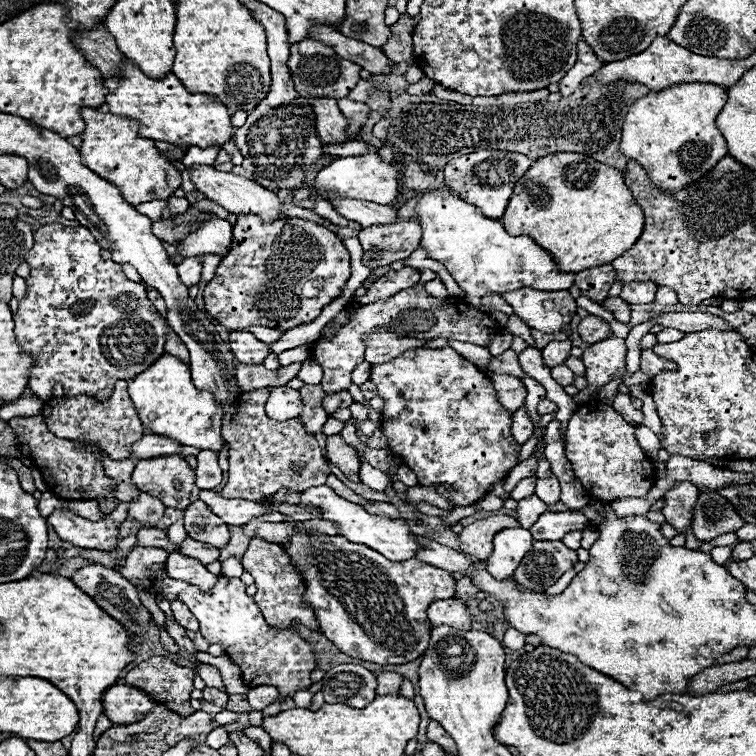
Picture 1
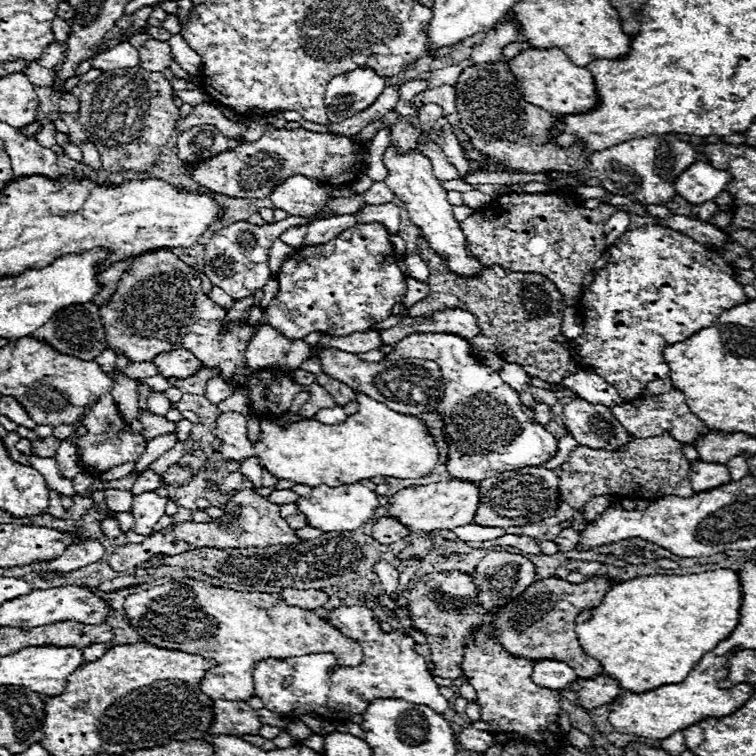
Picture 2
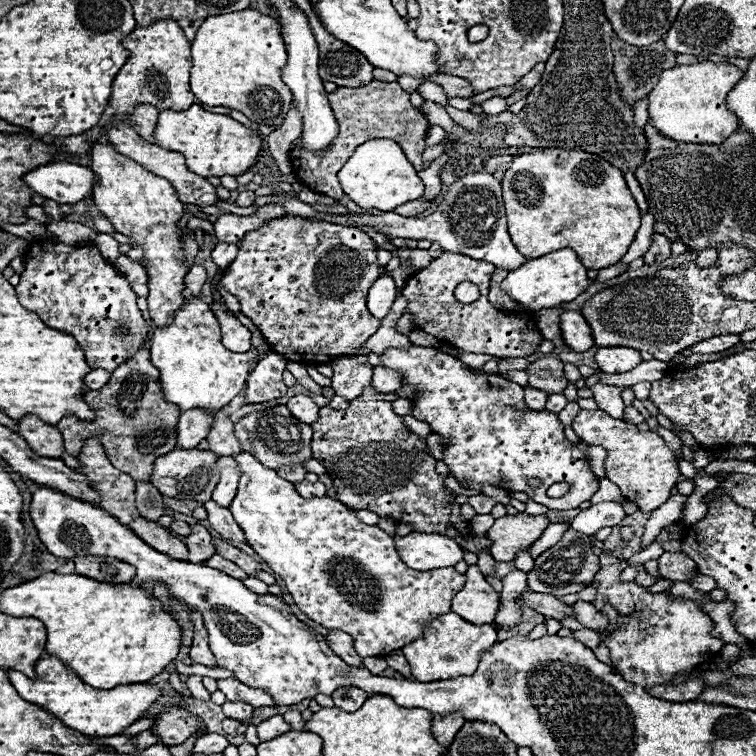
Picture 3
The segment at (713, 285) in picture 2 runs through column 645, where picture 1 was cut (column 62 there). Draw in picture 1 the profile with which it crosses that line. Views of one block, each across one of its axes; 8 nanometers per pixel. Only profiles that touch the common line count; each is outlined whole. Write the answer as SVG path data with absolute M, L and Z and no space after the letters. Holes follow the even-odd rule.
M62 224L42 226L34 234L34 246L28 252L26 262L30 264L30 278L26 278L28 292L18 304L18 314L14 316L14 334L20 348L36 358L36 364L28 374L28 388L40 400L48 400L52 396L54 384L64 386L64 396L88 394L96 400L106 400L112 396L114 384L118 380L130 380L164 354L168 324L148 300L146 284L128 280L118 262L102 260L100 244L94 240L88 228L68 228Z

